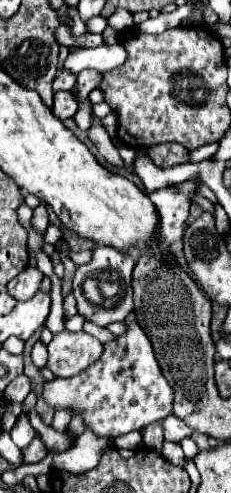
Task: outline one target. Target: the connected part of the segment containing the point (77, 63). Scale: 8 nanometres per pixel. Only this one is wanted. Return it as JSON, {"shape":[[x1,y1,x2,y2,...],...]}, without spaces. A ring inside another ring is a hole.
{"shape":[[115,43,111,47,101,45,95,49,69,51,63,67,73,75,77,75,83,69,97,69,99,73,103,73,107,69,123,65,123,61,125,61,125,49,121,43]]}

